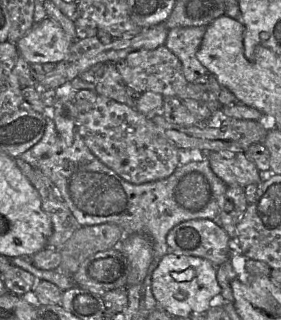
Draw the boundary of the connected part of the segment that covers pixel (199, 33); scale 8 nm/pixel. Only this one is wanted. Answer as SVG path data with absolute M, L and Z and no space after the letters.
M206 26L176 27L169 29L165 45L180 60L188 82L208 74L207 68L198 60L197 52L206 32Z

